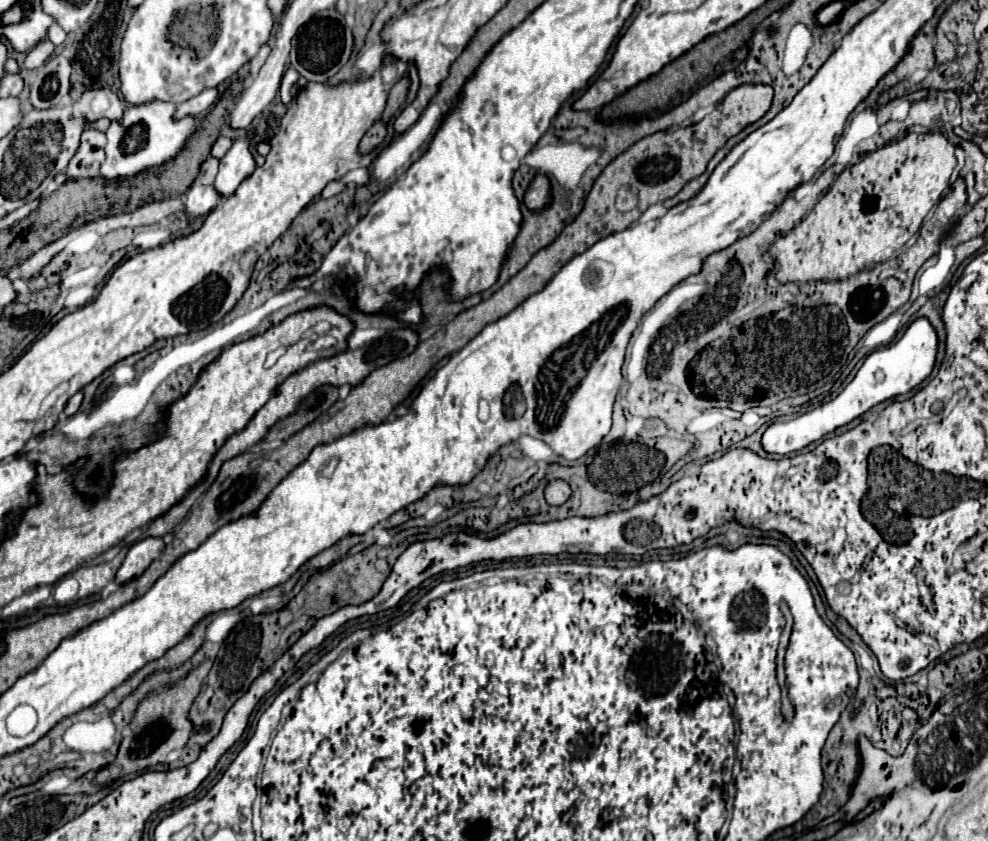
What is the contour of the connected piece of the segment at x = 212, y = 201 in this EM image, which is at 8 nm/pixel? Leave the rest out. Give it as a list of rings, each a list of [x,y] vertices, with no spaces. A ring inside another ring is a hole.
[[[193,184],[187,194],[185,194],[185,210],[193,216],[205,216],[209,214],[219,202],[219,192],[215,186],[205,186],[205,184]]]

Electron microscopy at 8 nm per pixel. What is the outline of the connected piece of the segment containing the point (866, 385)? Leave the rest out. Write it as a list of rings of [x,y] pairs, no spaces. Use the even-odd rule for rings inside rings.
[[[917,318],[903,334],[903,338],[899,338],[897,342],[879,348],[875,352],[871,352],[863,366],[859,368],[859,372],[855,374],[855,378],[845,386],[845,390],[831,402],[809,410],[793,420],[787,422],[775,422],[771,424],[765,434],[761,436],[761,446],[765,452],[771,454],[789,454],[795,450],[805,448],[807,444],[823,438],[825,434],[833,432],[839,426],[849,424],[851,420],[859,418],[861,414],[865,414],[869,408],[873,408],[879,402],[885,402],[889,398],[895,398],[899,394],[907,394],[909,390],[913,390],[915,386],[919,386],[933,370],[935,366],[935,356],[937,356],[937,334],[933,330],[933,326],[929,324],[927,318]]]

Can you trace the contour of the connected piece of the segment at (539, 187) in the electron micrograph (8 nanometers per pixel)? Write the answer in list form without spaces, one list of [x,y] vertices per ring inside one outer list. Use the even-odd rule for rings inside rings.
[[[537,174],[531,188],[525,194],[525,204],[531,210],[541,210],[545,204],[549,204],[549,180],[545,174]]]

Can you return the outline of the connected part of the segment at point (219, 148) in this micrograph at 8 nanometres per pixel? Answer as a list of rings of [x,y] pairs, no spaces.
[[[219,136],[219,138],[217,138],[217,142],[213,144],[211,154],[213,154],[213,156],[217,156],[217,158],[223,158],[223,156],[225,156],[225,152],[231,148],[231,144],[233,144],[233,140],[231,140],[231,138]]]

